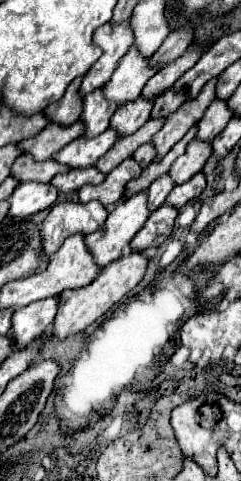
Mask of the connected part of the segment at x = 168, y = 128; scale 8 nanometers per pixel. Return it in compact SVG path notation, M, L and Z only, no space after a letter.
M218 78L210 80L210 84L206 84L194 100L186 100L174 114L170 114L166 118L166 124L152 140L152 144L156 146L158 158L168 154L168 150L204 116L206 108L216 98L216 82L218 82Z

